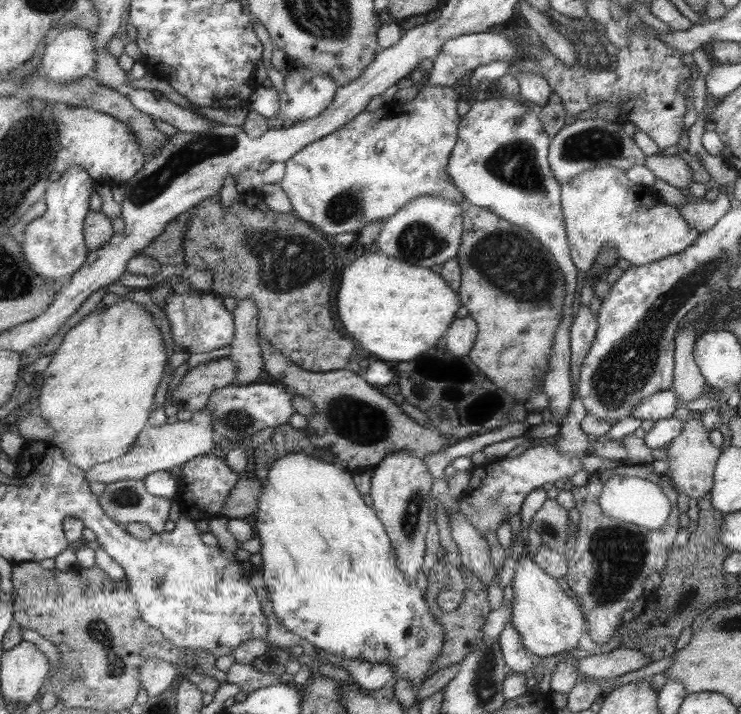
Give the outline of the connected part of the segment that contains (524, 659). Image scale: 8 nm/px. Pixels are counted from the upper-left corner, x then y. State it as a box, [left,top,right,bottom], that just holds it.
[497,625,536,674]

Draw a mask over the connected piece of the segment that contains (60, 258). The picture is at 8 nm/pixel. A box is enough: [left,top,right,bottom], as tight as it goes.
[24,165,96,288]

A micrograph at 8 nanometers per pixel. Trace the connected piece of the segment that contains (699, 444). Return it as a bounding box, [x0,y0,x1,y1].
[667,419,720,502]

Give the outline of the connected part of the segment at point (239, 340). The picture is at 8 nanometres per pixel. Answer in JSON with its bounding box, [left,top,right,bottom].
[228,298,263,386]

